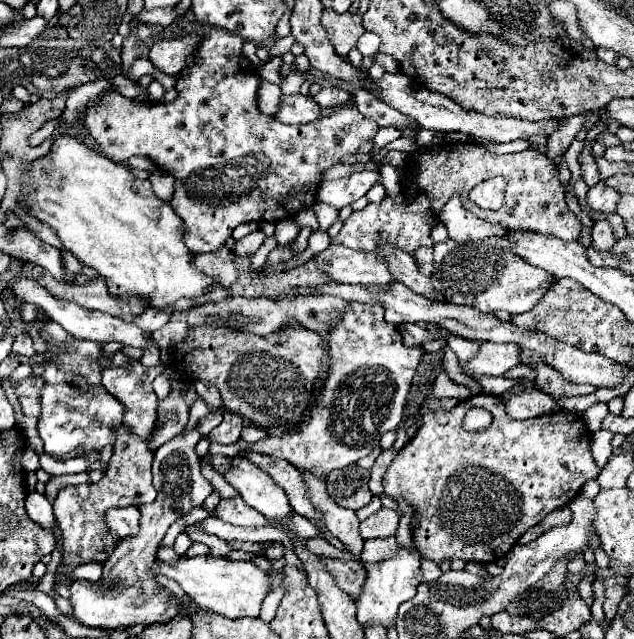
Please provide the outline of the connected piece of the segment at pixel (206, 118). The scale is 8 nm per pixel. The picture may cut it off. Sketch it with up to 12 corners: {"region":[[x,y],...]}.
{"region":[[211,27],[169,103],[109,89],[83,117],[115,163],[175,177],[193,253],[315,205],[373,141],[341,107],[257,105],[243,39]]}

